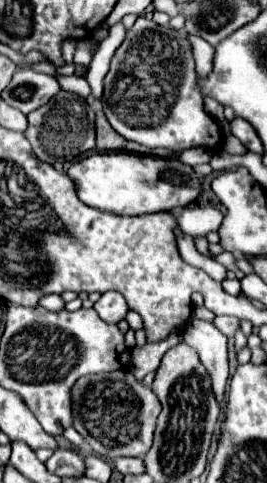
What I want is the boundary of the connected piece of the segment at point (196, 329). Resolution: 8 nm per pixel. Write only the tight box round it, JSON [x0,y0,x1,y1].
[183,318,229,424]

